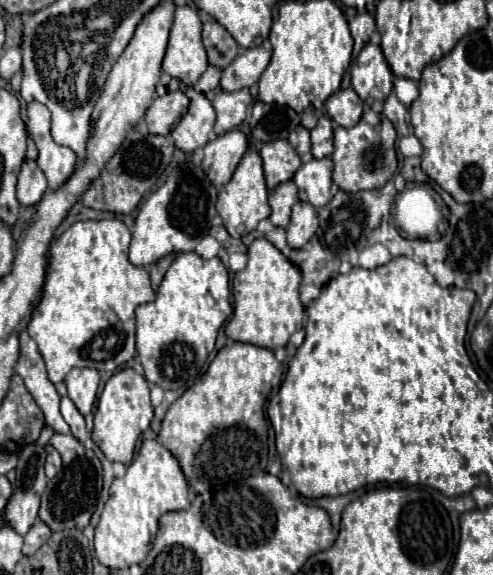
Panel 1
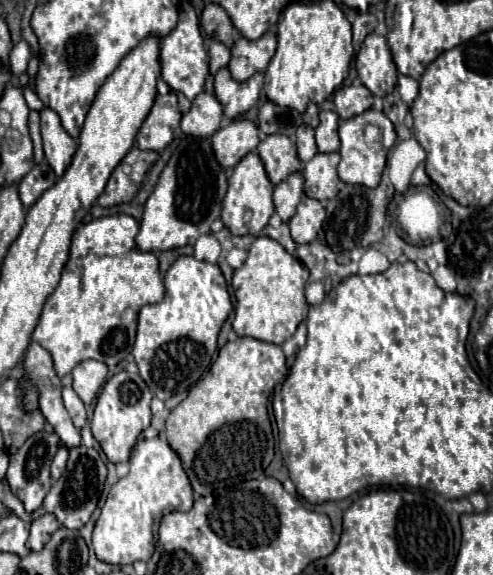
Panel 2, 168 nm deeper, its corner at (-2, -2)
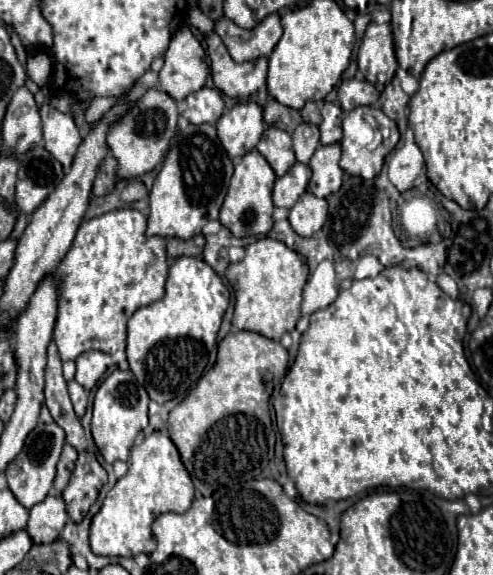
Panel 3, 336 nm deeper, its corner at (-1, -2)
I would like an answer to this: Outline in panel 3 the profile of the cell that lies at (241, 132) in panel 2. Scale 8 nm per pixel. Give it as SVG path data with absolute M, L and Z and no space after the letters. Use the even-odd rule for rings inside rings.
M251 101L237 103L231 111L223 113L217 121L217 135L221 145L227 149L231 159L243 157L259 143L259 137L265 131L261 107Z

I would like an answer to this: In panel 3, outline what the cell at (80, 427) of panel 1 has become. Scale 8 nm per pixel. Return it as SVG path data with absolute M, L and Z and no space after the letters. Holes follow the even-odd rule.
M71 381L69 383L69 397L71 397L71 403L75 407L75 415L81 419L85 415L85 409L87 409L87 391L77 381Z

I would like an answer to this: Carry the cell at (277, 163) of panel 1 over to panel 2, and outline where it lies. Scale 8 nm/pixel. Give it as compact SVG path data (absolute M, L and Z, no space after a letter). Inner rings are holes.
M268 135L264 141L260 141L258 155L264 161L266 173L274 185L284 181L284 177L302 165L296 155L296 145L286 135Z

